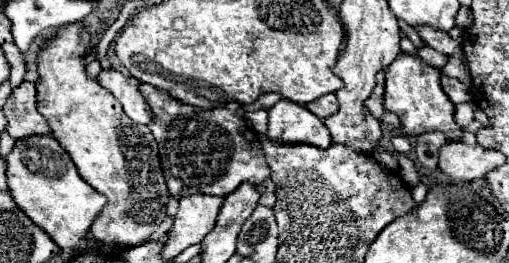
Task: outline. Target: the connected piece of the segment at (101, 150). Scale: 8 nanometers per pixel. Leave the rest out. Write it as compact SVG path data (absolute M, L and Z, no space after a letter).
M80 22L62 26L38 56L38 112L46 116L52 136L72 156L82 178L108 198L102 216L92 224L94 240L110 246L140 246L150 240L166 218L168 190L160 168L156 140L148 126L126 116L122 104L86 76L82 58L90 34Z

